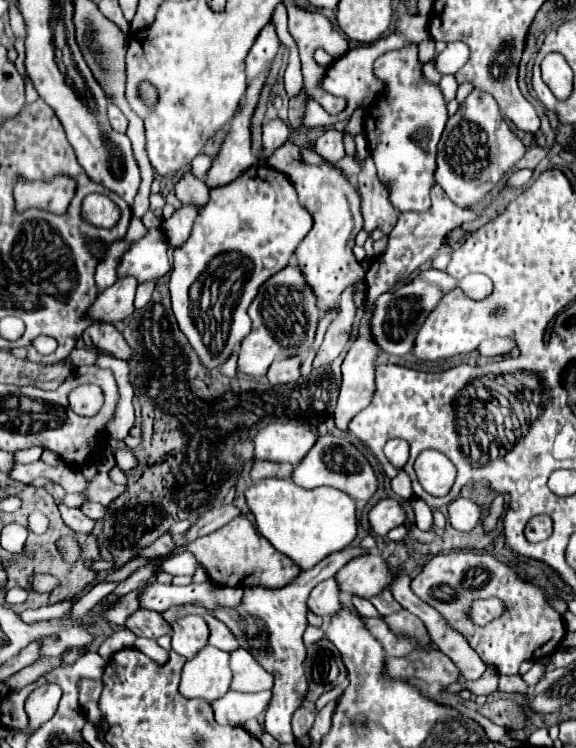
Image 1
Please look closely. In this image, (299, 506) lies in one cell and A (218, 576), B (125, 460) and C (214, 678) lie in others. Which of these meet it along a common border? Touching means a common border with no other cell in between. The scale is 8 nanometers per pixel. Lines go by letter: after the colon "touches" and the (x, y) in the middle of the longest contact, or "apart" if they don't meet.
A: touches (274, 546)
B: apart
C: apart

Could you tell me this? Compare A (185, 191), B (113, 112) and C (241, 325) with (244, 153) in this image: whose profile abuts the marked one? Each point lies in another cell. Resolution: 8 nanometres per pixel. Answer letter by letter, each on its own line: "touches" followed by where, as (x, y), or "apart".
A: touches (206, 184)
B: apart
C: touches (229, 182)

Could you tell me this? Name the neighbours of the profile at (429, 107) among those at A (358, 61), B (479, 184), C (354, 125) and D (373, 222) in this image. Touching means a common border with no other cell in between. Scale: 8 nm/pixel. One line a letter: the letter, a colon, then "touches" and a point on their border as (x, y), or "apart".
A: touches (380, 79)
B: touches (437, 151)
C: touches (363, 120)
D: touches (384, 184)

